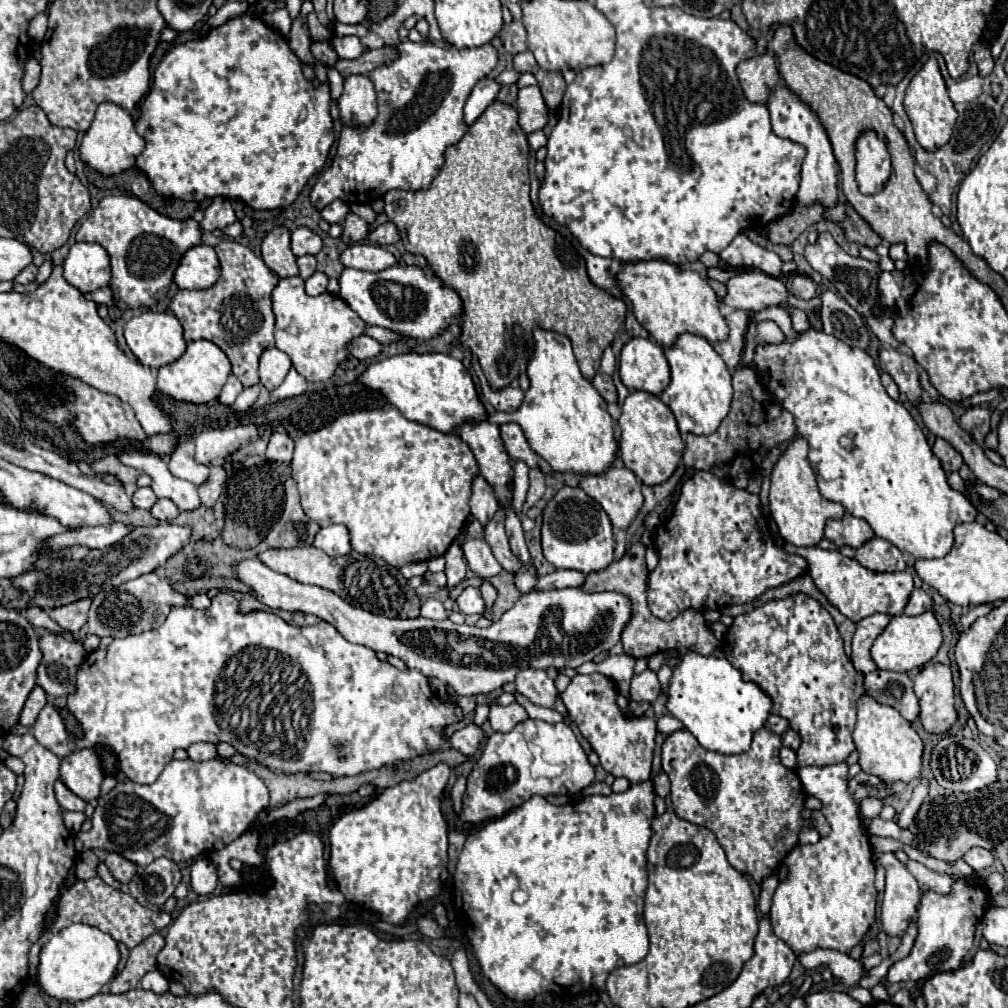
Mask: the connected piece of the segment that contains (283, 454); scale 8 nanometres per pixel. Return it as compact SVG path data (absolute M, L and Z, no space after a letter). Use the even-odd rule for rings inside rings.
M275 432L269 438L265 458L271 462L289 462L293 456L293 440L287 436L287 432Z

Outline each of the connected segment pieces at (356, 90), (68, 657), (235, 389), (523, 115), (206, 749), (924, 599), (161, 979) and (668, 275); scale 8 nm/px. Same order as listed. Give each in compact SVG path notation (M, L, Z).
M367 76L345 78L343 96L339 98L339 112L345 126L369 128L377 116L377 96Z
M59 634L39 638L43 654L37 668L37 684L51 696L69 696L75 692L75 672L85 658L83 644Z
M231 374L231 376L227 378L221 394L219 394L219 402L221 402L221 404L231 404L231 402L237 398L237 394L241 394L241 390L243 390L243 386L241 386L239 378L237 378L235 374Z
M537 86L519 88L517 114L519 114L519 126L527 134L541 130L547 124L547 106Z
M193 744L187 748L191 760L213 760L217 756L213 744Z
M915 588L909 602L907 602L907 606L905 606L905 614L907 616L919 616L919 614L931 610L931 608L933 608L933 602L927 596L927 592L921 590L921 588Z
M159 970L147 972L147 976L143 976L143 980L141 980L141 986L145 990L153 990L157 994L163 994L163 992L169 990L169 982L167 982L167 978Z
M639 260L625 262L615 278L623 294L631 300L635 308L635 318L661 346L671 346L675 338L683 332L703 336L709 342L727 338L729 328L719 312L717 294L697 272L681 270L677 264L663 260Z

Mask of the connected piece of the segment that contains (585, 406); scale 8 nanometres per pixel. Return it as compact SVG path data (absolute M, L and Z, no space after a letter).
M535 330L535 354L527 366L531 380L525 400L513 414L489 414L487 420L493 424L517 422L531 448L553 468L553 472L571 474L601 474L615 460L617 438L613 418L607 412L607 402L599 396L589 380L579 372L577 360L571 350L567 336Z

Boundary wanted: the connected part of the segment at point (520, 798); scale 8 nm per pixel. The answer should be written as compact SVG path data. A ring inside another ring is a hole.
M543 720L519 722L511 732L493 732L481 756L475 760L473 770L467 776L467 788L463 796L463 806L459 818L467 824L481 824L493 818L507 814L511 808L517 808L531 796L561 796L561 794L577 794L583 788L591 786L595 780L595 770L587 760L575 732L565 722L547 724ZM533 746L541 752L541 758L551 764L549 778L533 778L531 764L533 764Z

